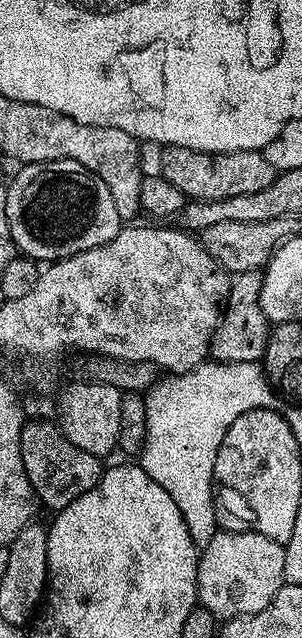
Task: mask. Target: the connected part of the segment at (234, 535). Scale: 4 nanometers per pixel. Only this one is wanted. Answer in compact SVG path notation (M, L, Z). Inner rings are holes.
M220 529L209 540L207 546L202 547L197 568L197 584L195 592L198 605L205 607L217 620L226 620L256 614L261 612L273 600L273 596L285 584L285 546L284 543L269 540L269 536L261 536L252 530L224 530Z

